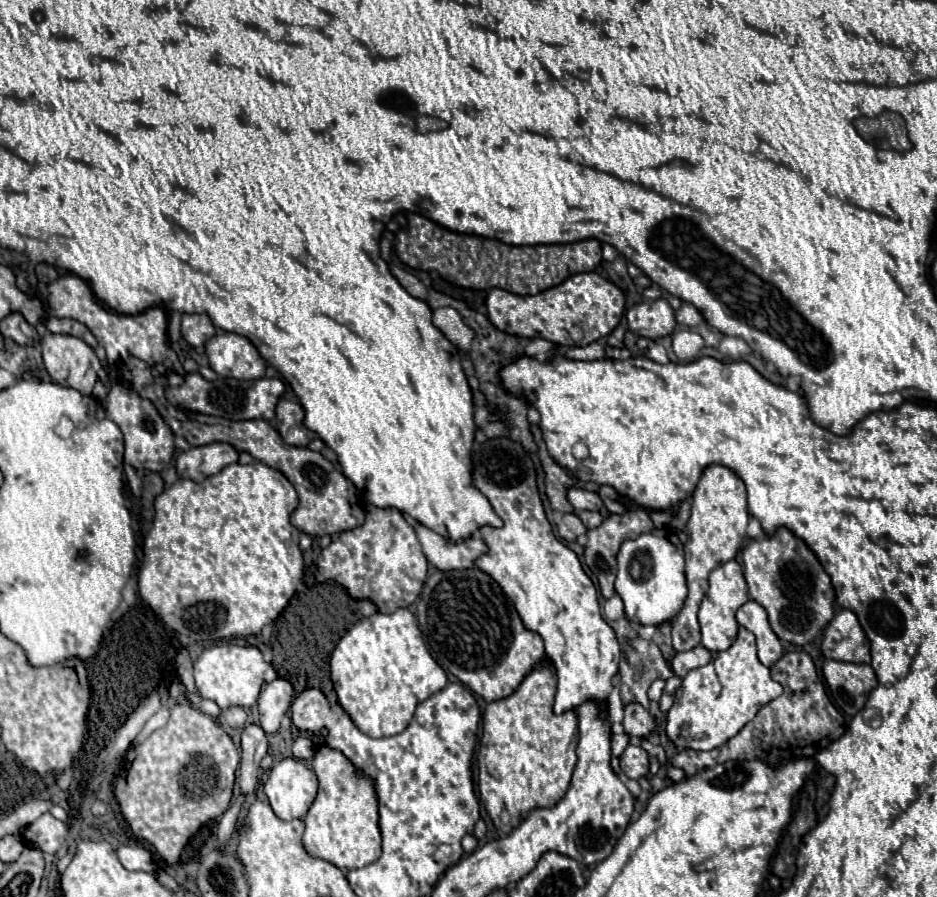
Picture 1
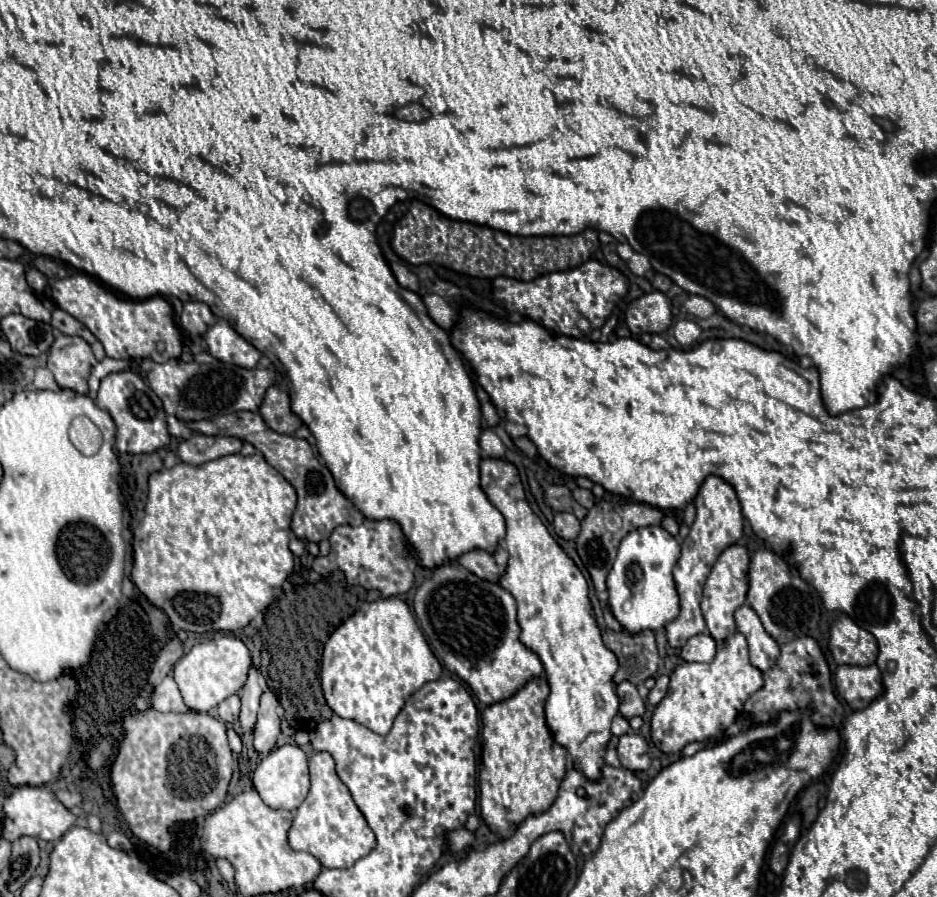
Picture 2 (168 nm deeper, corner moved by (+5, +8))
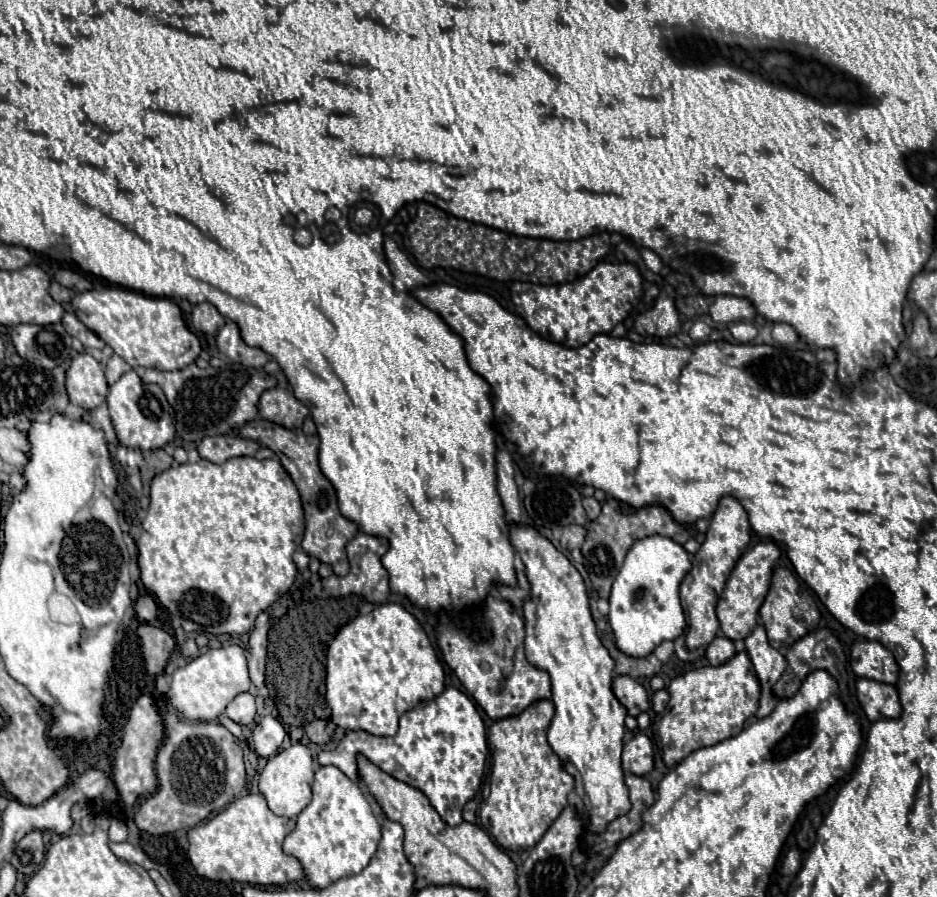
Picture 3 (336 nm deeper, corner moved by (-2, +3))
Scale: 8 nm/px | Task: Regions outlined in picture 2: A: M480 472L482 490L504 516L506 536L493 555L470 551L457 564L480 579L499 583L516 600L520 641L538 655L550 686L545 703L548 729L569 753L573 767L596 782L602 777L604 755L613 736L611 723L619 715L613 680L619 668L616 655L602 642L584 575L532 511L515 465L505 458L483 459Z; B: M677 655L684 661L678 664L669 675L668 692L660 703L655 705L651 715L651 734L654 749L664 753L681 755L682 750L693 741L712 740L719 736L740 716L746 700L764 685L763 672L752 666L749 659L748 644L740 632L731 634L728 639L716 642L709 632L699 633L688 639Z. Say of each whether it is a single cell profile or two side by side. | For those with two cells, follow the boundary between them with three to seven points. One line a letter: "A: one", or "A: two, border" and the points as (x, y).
A: two, border (502, 542), (508, 553), (508, 560), (499, 582)
B: two, border (718, 643), (715, 654), (710, 662), (684, 662)

